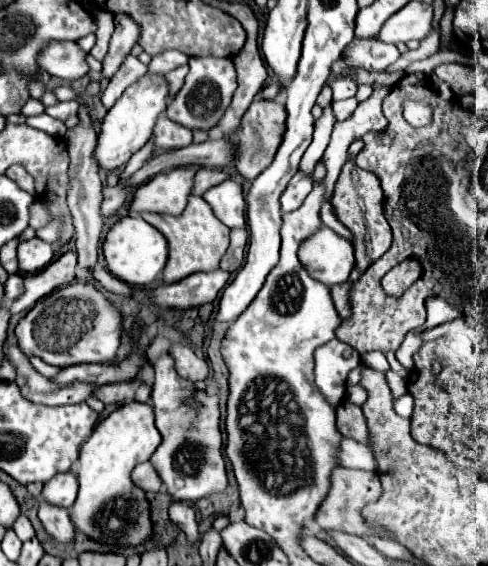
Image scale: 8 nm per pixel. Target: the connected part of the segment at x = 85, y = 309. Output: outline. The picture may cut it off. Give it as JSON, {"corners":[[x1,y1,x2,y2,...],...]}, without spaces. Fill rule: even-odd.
{"corners":[[76,283,40,299,16,325,16,339,28,357,40,357,56,367,110,363,120,345,120,313,90,283]]}

